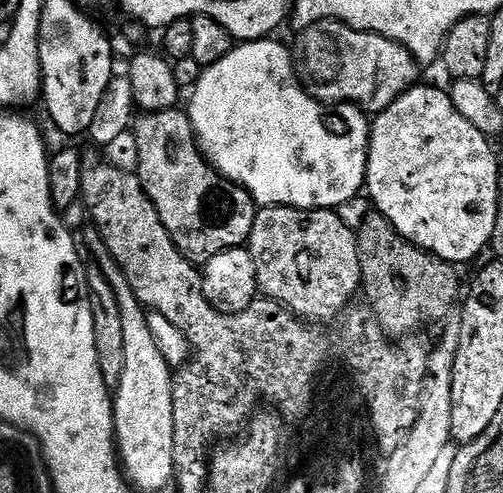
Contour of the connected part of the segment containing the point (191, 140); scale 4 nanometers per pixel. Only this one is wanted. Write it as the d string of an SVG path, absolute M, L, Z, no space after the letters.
M186 110L140 114L134 120L133 135L134 131L135 155L139 158L137 174L143 182L143 190L153 201L169 237L173 237L177 249L190 263L205 264L217 257L217 253L244 246L250 240L257 210L255 198L207 162L207 156L199 150L199 141L191 128L191 116Z

